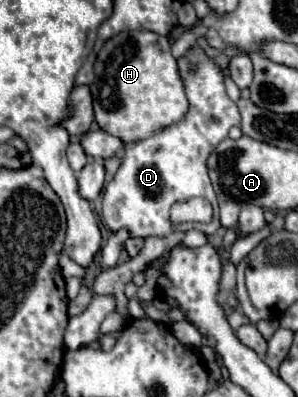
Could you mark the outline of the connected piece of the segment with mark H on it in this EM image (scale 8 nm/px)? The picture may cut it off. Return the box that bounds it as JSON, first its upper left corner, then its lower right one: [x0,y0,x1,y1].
[89,31,189,145]

